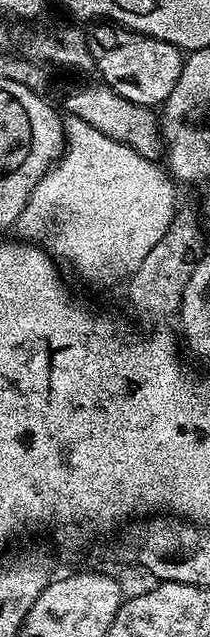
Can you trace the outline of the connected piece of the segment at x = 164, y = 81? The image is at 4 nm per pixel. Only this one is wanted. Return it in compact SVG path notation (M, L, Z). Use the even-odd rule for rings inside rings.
M98 21L88 31L91 53L101 82L115 94L138 106L155 108L165 103L180 77L183 52L176 45L109 21Z

